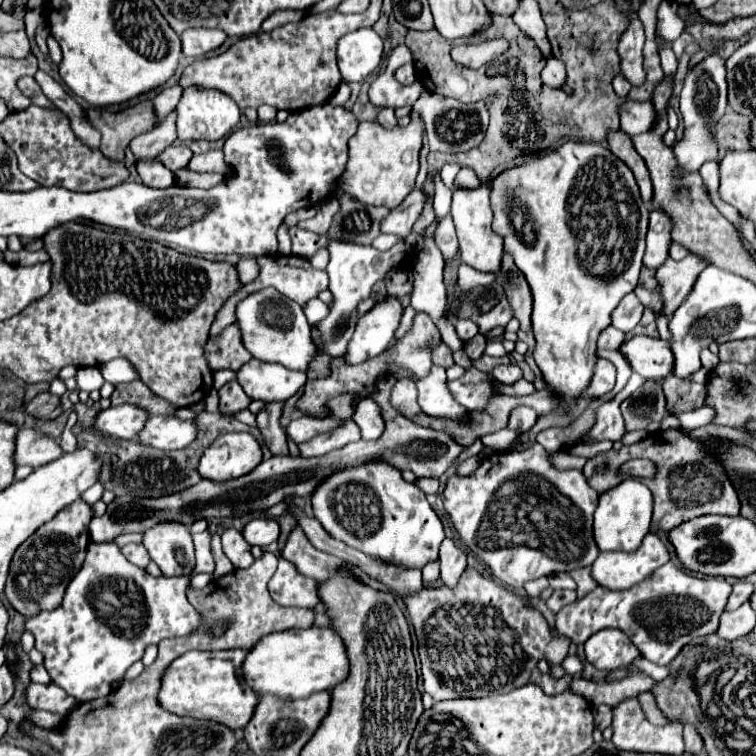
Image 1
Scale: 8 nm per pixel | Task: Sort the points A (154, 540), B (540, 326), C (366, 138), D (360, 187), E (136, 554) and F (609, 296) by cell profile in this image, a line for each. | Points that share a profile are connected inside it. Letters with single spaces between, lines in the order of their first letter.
A
B F
C D
E

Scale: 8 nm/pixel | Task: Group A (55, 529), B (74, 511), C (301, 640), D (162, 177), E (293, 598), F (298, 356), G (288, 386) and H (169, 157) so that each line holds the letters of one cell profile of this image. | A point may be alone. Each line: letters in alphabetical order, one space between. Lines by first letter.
A B
C
D
E
F
G
H

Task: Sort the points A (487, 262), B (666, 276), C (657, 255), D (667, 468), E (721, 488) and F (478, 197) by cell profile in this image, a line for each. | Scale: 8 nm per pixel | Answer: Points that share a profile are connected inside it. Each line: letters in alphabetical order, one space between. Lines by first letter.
A F
B
C
D E

